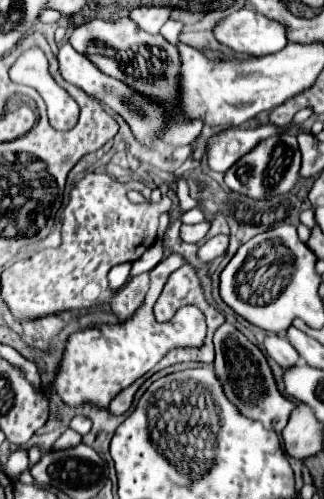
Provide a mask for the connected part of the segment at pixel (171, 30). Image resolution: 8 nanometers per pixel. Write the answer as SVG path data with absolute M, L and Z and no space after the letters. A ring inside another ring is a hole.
M168 20L166 24L164 24L164 28L162 28L162 36L168 40L168 42L176 42L178 40L178 34L180 34L180 30L182 30L182 24L180 22L174 22L174 20Z

